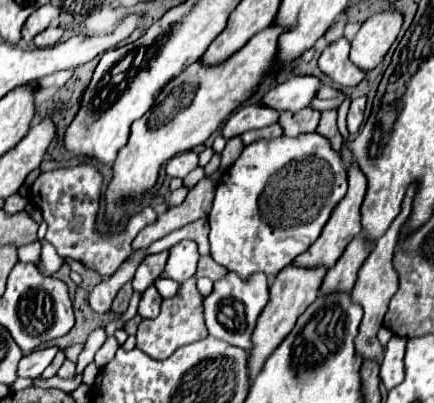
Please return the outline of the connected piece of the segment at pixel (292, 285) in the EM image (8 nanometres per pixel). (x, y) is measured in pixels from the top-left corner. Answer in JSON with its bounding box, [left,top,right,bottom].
[250,265,326,379]

